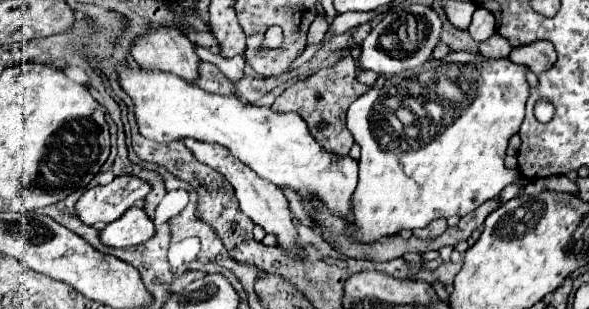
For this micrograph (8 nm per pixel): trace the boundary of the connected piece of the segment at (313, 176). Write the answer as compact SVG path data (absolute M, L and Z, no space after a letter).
M117 64L115 72L119 86L133 100L141 136L163 144L193 138L225 146L265 180L277 186L291 186L307 196L317 196L331 212L349 214L349 200L357 186L357 160L333 156L319 148L313 136L309 136L305 120L295 112L279 114L265 106L247 104L237 96L211 94L171 72L145 70L139 64Z

